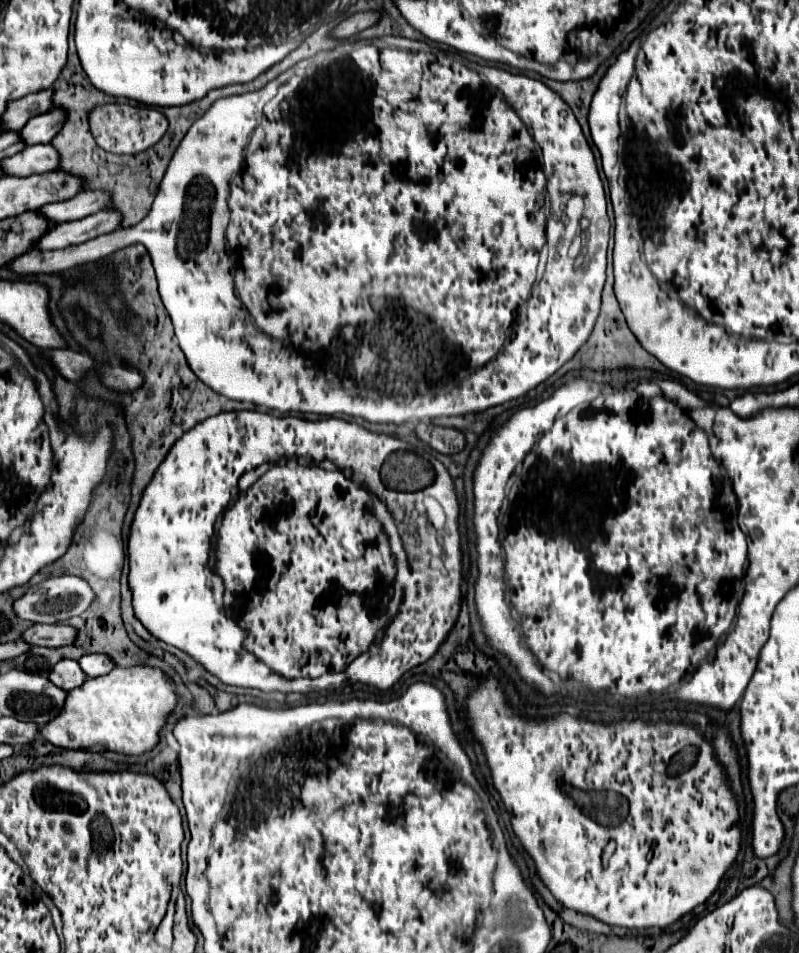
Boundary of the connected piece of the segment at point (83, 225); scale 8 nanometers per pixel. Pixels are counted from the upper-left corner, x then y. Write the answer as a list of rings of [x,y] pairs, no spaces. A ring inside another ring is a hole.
[[[107,208],[107,210],[101,210],[97,214],[85,216],[83,220],[55,224],[37,242],[35,248],[39,248],[39,250],[61,250],[61,248],[67,248],[67,246],[73,246],[73,244],[83,244],[91,238],[97,238],[97,236],[107,234],[111,230],[117,230],[121,218],[123,216],[119,216],[119,212],[115,212],[115,208],[113,210]]]

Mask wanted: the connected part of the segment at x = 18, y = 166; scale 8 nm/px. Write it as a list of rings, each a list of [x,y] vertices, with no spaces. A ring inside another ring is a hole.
[[[35,144],[27,146],[23,152],[5,158],[1,162],[5,174],[9,176],[31,176],[31,174],[43,174],[47,170],[59,168],[59,154],[51,144]]]

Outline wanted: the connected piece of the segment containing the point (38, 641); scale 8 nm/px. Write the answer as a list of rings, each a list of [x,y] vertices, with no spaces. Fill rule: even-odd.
[[[35,624],[25,630],[23,640],[35,646],[67,646],[75,640],[77,628],[67,624]]]

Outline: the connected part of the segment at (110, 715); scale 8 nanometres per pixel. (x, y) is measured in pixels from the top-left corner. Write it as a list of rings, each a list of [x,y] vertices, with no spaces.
[[[155,666],[115,668],[105,676],[89,678],[83,686],[67,694],[63,712],[41,728],[41,734],[55,746],[67,750],[105,748],[125,756],[151,752],[159,744],[159,736],[173,714],[179,696],[175,682]]]

